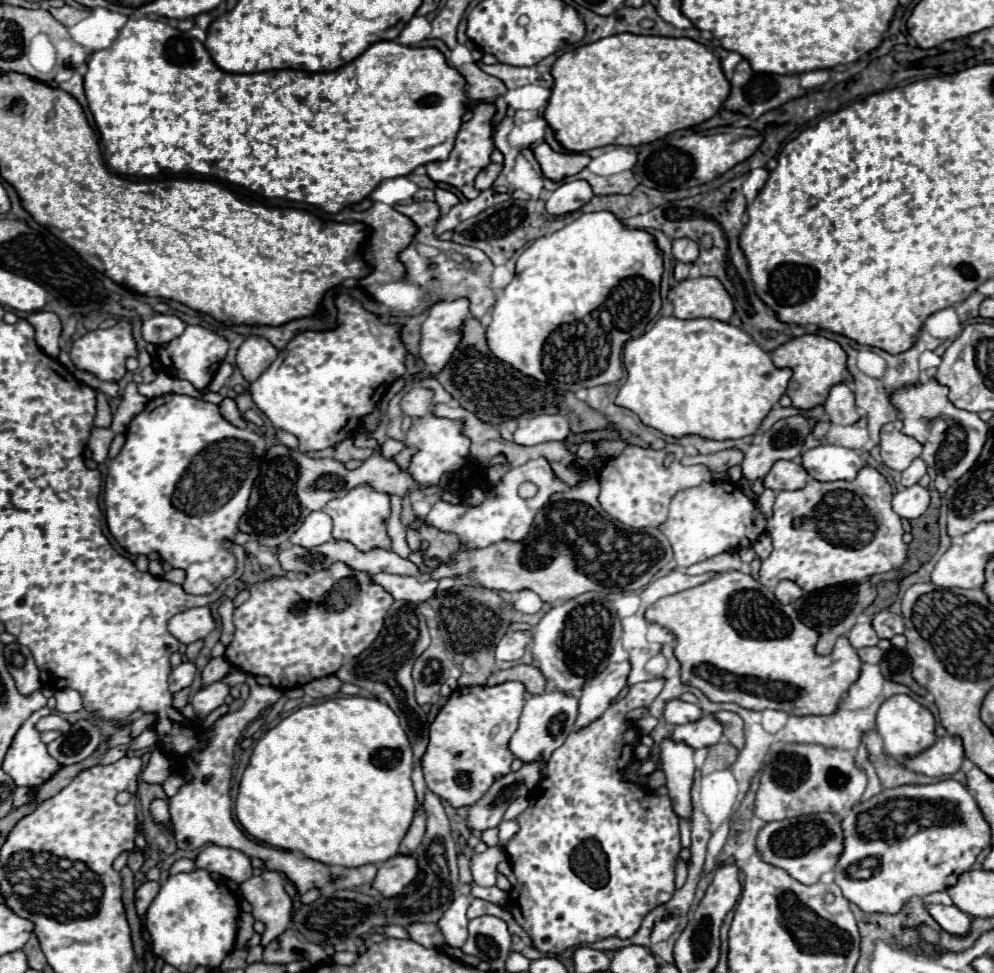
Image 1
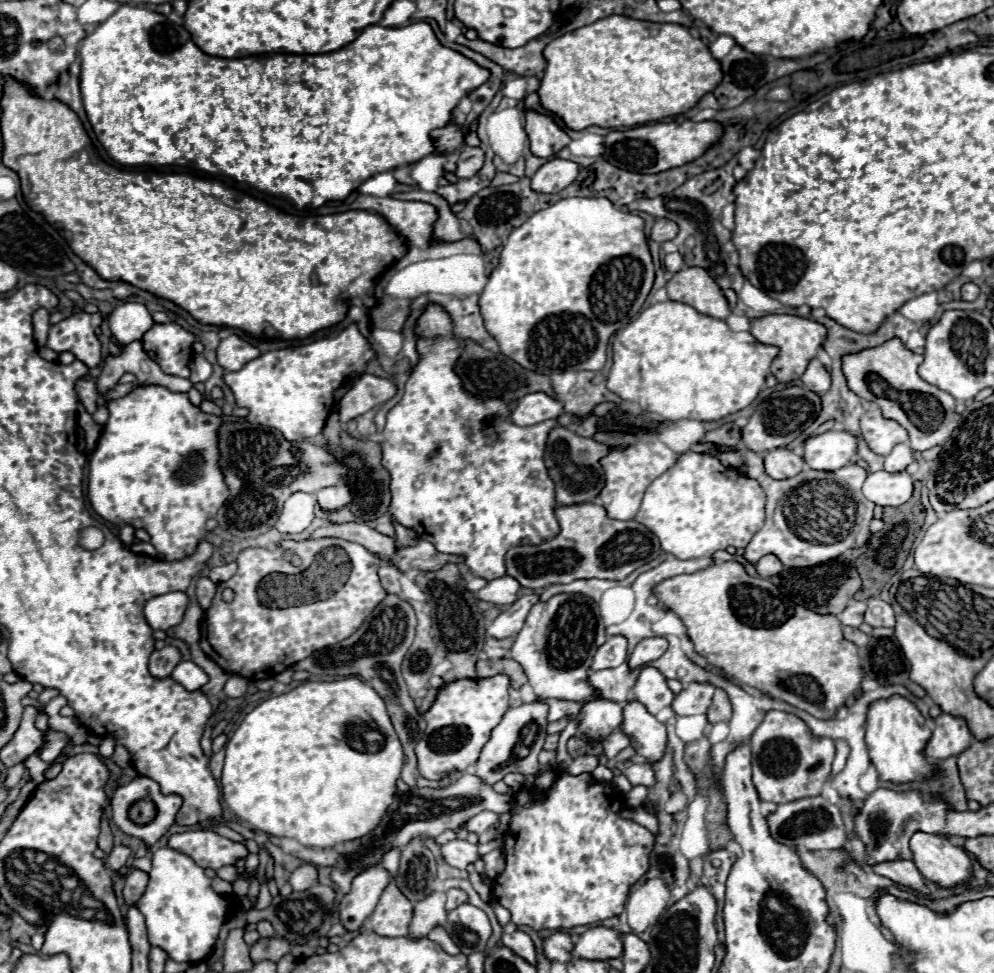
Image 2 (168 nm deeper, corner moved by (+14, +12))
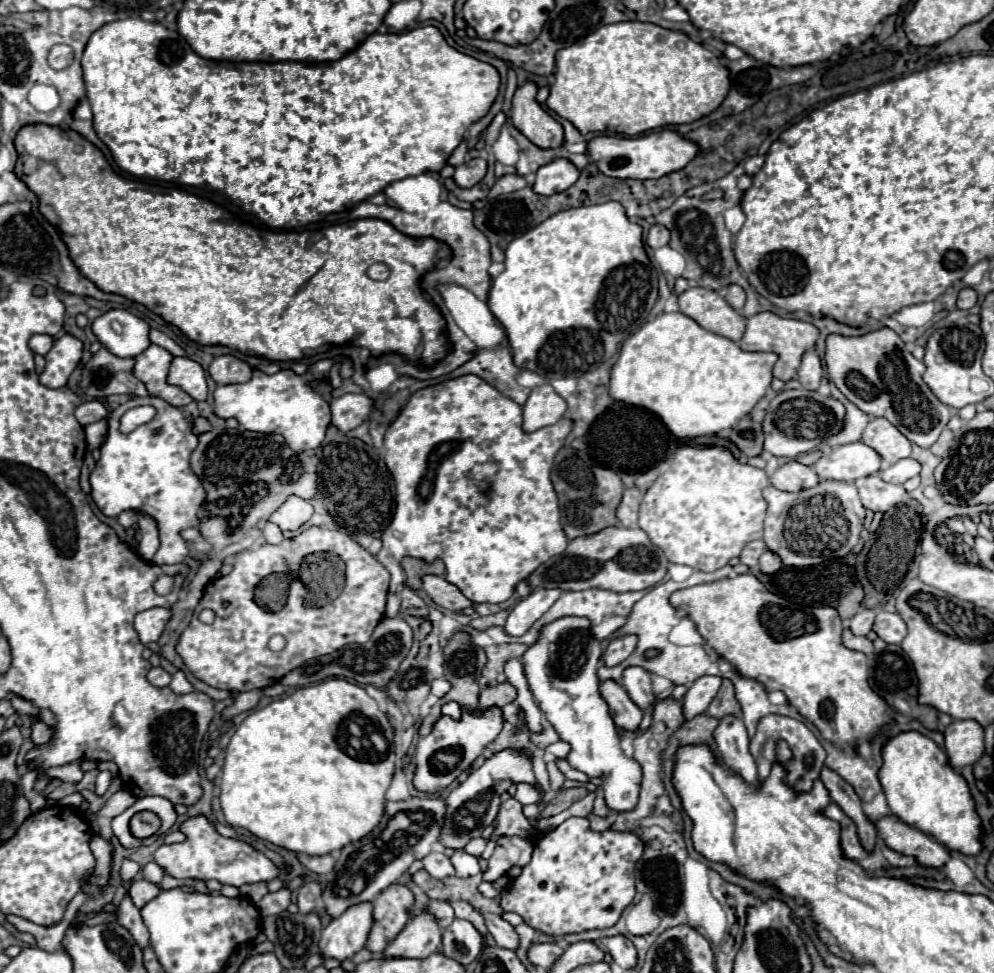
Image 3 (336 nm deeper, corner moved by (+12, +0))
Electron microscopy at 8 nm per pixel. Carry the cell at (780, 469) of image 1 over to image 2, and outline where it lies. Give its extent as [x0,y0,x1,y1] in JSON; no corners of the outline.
[764,448,806,480]

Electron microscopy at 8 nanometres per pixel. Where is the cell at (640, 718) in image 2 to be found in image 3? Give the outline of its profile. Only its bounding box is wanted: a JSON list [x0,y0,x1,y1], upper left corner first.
[600,680,642,732]

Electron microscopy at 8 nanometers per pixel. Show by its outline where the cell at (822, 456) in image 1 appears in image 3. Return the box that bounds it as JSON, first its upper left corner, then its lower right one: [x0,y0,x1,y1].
[812,444,882,480]

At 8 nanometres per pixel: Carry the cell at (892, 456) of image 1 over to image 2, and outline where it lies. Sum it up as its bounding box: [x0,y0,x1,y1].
[860,408,908,456]

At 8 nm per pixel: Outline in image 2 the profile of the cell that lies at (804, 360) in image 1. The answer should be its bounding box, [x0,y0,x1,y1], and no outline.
[750,314,826,384]

